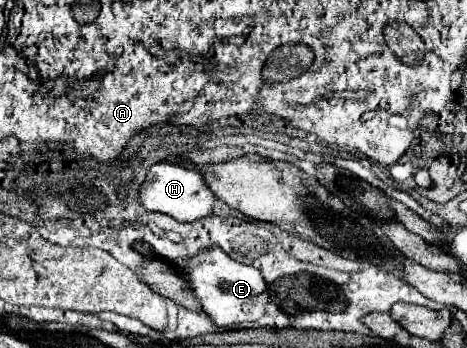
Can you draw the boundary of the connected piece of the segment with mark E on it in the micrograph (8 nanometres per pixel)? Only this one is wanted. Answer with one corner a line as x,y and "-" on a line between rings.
211,247
193,257
185,267
185,279
203,303
203,311
219,327
235,327
243,321
259,321
265,315
265,305
271,301
269,285
261,273
249,265
233,261
219,247

